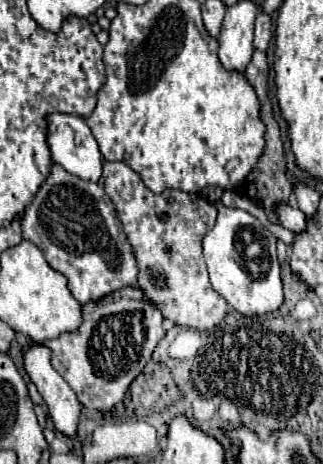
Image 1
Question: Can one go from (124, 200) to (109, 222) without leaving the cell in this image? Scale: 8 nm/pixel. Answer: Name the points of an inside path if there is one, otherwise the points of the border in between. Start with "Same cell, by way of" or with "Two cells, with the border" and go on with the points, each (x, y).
Two cells, with the border (98, 182), (115, 204), (115, 209), (119, 214), (119, 221), (123, 225), (127, 241), (129, 241), (129, 245), (133, 248), (138, 269), (136, 287)

